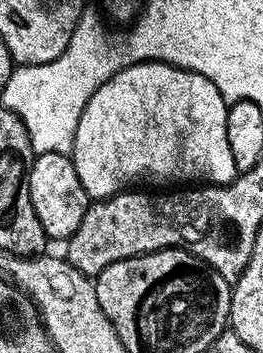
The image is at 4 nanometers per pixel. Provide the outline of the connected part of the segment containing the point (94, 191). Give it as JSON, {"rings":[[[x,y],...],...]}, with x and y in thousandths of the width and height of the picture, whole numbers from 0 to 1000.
{"rings":[[[616,173],[487,184],[388,235],[316,303],[270,436],[300,518],[316,518],[323,550],[342,564],[418,558],[494,530],[532,527],[521,524],[532,513],[878,518],[905,487],[863,405],[867,312],[871,297],[848,269],[833,269],[833,246],[817,246],[802,224],[772,224],[772,212],[730,207],[722,195],[624,184]]]}

